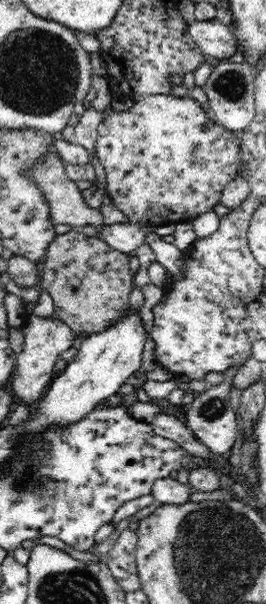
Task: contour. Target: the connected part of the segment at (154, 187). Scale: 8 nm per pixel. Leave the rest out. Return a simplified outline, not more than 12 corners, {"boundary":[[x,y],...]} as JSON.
{"boundary":[[135,95],[99,124],[107,193],[131,224],[212,210],[238,134],[193,98]]}

